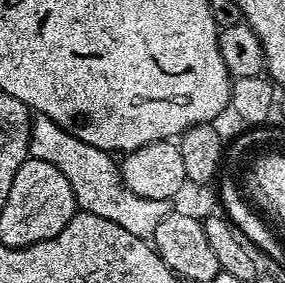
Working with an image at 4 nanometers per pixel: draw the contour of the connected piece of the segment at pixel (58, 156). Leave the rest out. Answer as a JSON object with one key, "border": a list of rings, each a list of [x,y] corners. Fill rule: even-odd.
{"border":[[[35,114],[32,117],[29,154],[37,160],[45,160],[45,164],[53,164],[53,168],[58,168],[61,176],[69,180],[75,205],[82,213],[113,220],[113,224],[121,224],[121,228],[125,228],[125,232],[133,232],[133,236],[150,239],[157,232],[157,224],[173,213],[172,203],[168,200],[137,196],[124,184],[120,163],[116,159],[114,162],[108,151],[93,148],[93,144],[85,144],[85,140],[77,140],[77,136],[61,129],[49,116]]]}

